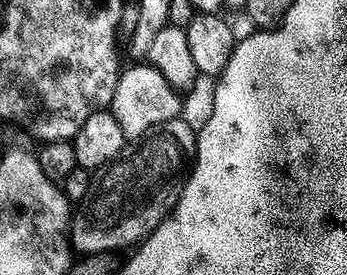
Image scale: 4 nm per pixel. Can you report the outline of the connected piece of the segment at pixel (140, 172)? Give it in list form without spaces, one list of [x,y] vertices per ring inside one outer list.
[[[181,117],[162,121],[154,129],[150,129],[135,145],[129,146],[123,155],[119,155],[115,161],[103,168],[100,180],[95,180],[94,185],[89,186],[88,195],[71,212],[68,237],[73,252],[81,256],[93,255],[110,251],[120,253],[123,247],[135,248],[143,243],[145,237],[158,229],[160,222],[165,219],[176,207],[176,203],[182,197],[182,189],[192,172],[192,165],[196,161],[196,136],[197,128],[191,127]]]

